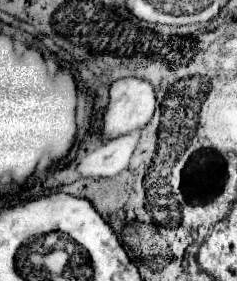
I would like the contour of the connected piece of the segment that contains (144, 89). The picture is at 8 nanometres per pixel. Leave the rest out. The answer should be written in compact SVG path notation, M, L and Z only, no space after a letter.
M140 78L118 80L110 86L110 102L102 116L100 136L114 140L150 122L156 108L156 92Z

